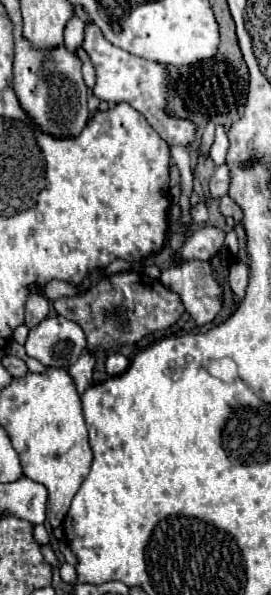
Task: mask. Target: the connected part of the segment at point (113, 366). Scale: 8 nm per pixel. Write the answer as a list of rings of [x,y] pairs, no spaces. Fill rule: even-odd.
[[[115,353],[107,359],[107,373],[113,377],[113,375],[121,375],[125,369],[127,369],[127,359],[121,355],[121,353]]]

